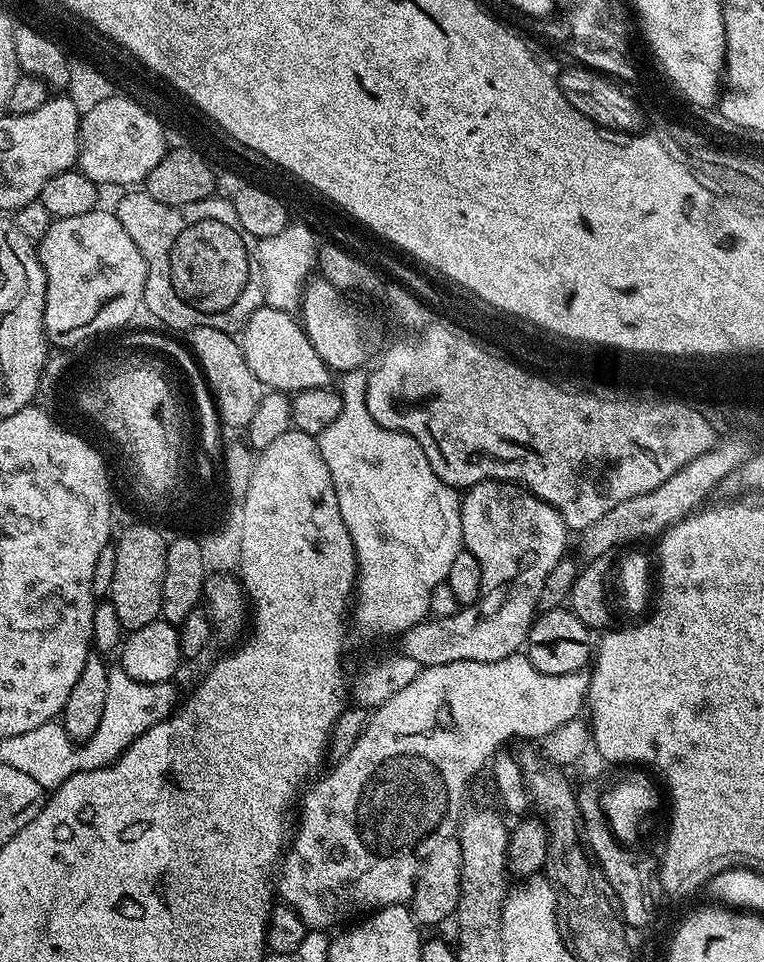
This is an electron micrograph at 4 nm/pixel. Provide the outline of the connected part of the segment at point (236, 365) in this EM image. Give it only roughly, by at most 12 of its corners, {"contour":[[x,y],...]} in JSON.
{"contour":[[223,328],[187,329],[225,429],[247,429],[266,389]]}

